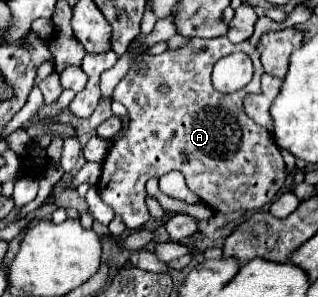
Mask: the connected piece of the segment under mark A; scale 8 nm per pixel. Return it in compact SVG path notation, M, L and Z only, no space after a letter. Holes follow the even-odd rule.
M225 36L213 40L193 38L183 48L165 50L159 56L143 54L143 60L149 64L145 70L147 74L135 74L131 68L113 90L113 100L129 110L131 122L105 158L103 174L95 186L101 200L115 210L129 230L141 228L149 218L145 182L153 176L159 178L179 170L183 172L189 190L213 212L229 214L237 210L259 210L269 204L287 178L287 166L271 132L255 124L243 110L243 98L249 92L259 90L263 74L255 46L249 46L247 42L233 44ZM239 50L247 52L253 60L253 80L239 92L219 94L211 84L213 66L223 56ZM161 84L167 84L171 92L159 94L157 88Z

